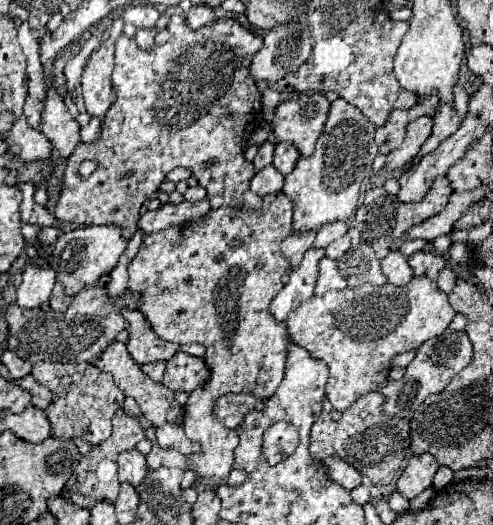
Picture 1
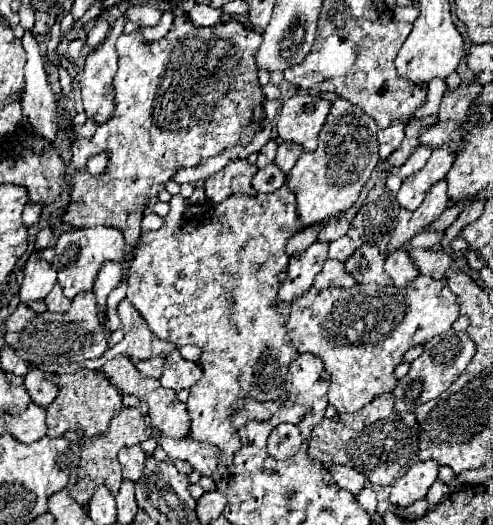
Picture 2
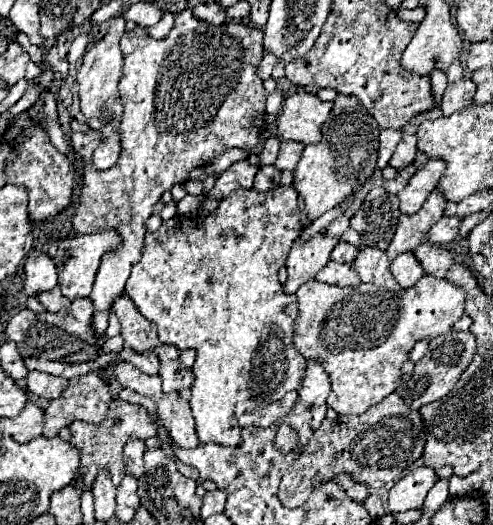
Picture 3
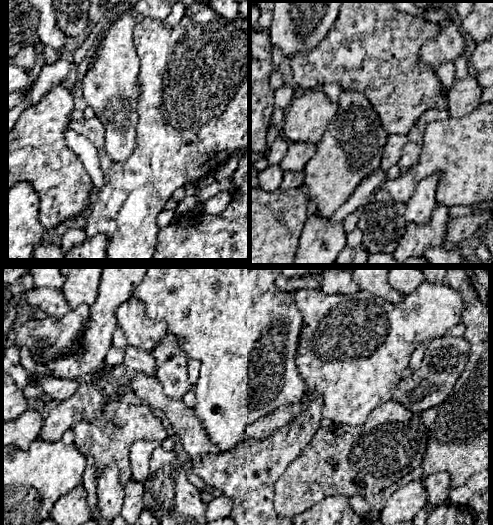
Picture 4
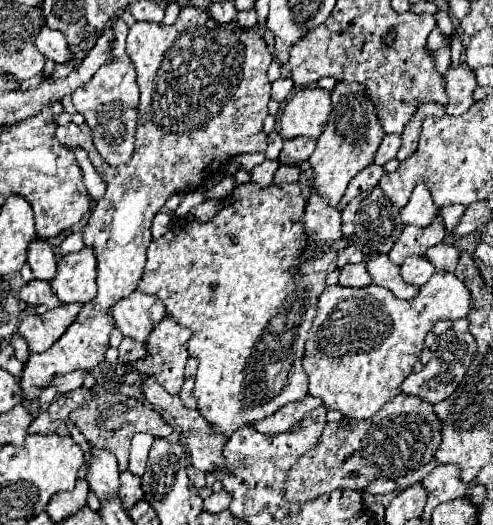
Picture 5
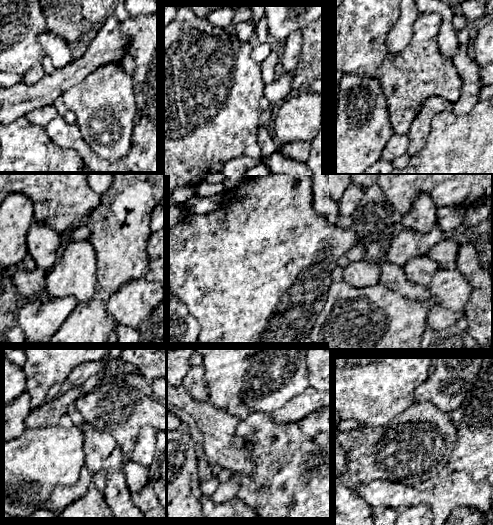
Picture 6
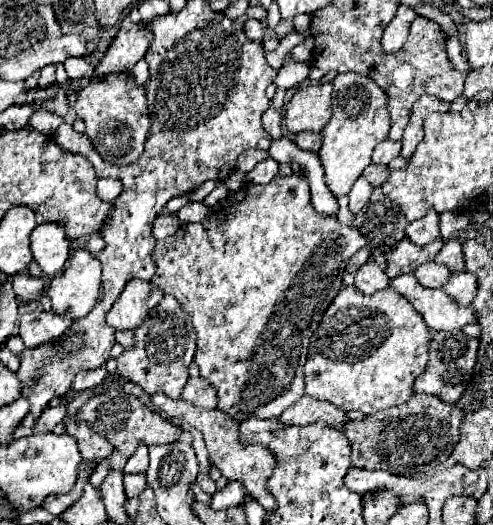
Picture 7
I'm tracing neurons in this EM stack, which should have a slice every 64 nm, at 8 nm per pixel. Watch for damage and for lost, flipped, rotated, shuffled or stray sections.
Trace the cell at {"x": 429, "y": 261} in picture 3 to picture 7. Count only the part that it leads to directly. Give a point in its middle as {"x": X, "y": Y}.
{"x": 452, "y": 254}

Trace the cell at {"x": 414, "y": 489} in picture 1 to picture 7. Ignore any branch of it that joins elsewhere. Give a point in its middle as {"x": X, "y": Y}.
{"x": 410, "y": 523}

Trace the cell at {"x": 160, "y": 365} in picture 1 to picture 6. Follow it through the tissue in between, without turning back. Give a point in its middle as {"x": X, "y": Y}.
{"x": 128, "y": 337}

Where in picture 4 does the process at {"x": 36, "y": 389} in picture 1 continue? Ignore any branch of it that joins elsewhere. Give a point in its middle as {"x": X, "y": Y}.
{"x": 61, "y": 390}

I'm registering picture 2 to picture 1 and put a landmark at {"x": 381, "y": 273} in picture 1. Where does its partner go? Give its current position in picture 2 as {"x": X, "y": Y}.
{"x": 381, "y": 273}

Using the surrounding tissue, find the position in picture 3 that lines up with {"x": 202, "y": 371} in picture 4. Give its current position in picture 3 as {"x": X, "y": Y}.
{"x": 198, "y": 365}

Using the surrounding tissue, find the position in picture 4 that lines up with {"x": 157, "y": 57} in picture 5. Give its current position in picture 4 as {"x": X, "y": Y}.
{"x": 165, "y": 52}

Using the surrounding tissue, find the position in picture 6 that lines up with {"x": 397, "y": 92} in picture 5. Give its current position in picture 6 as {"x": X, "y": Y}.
{"x": 405, "y": 90}

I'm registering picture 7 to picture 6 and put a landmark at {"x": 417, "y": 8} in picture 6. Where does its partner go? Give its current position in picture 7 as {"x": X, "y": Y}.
{"x": 409, "y": 10}

